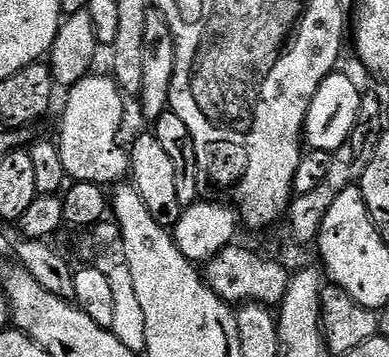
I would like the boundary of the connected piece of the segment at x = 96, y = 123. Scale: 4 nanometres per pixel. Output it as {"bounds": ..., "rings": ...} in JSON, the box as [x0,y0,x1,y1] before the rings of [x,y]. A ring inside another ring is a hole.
{"bounds":[59,73,129,188],"rings":[[[90,73],[68,87],[69,99],[61,118],[59,145],[63,168],[73,182],[90,182],[105,188],[108,182],[120,183],[124,179],[121,177],[129,174],[129,156],[126,147],[121,147],[121,121],[125,118],[126,99],[112,77],[105,75],[104,78],[97,73]]]}

